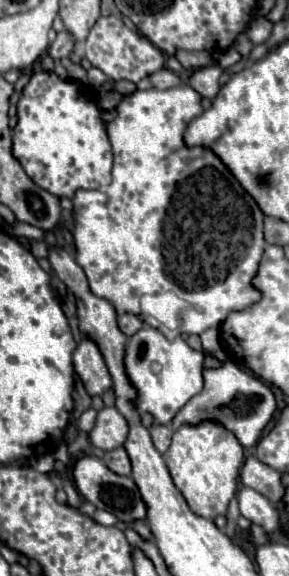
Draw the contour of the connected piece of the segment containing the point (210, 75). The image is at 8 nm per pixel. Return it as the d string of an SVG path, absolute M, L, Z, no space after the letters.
M206 66L206 68L202 68L202 70L192 72L192 76L188 78L188 84L190 84L200 96L214 98L214 96L216 96L216 90L220 90L220 84L218 84L220 74L222 74L222 70L220 70L218 66Z

